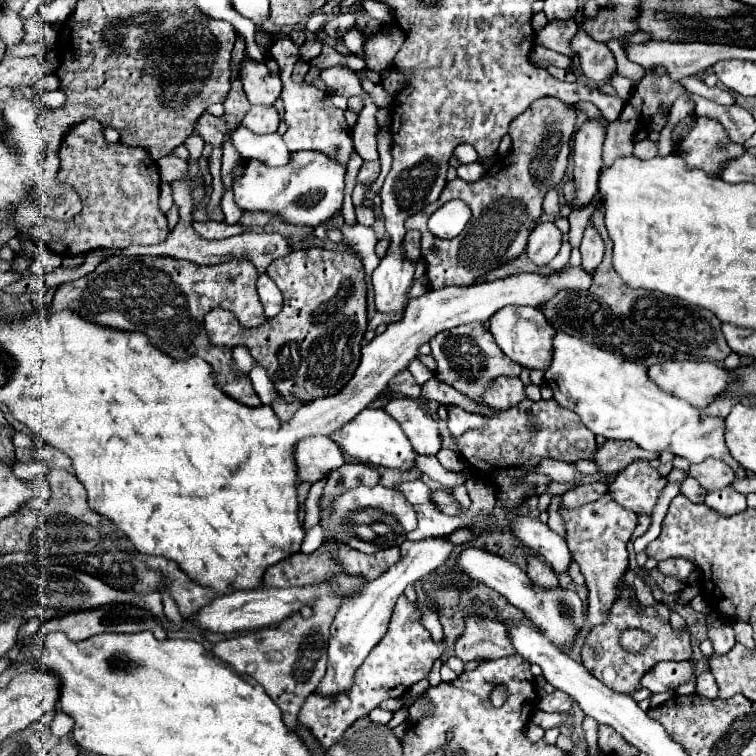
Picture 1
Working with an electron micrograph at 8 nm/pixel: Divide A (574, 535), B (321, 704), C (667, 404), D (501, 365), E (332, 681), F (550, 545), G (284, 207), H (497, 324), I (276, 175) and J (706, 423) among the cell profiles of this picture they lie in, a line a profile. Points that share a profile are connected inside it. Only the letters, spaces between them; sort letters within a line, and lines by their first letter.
A
B
C J
D
E
F
G I
H

